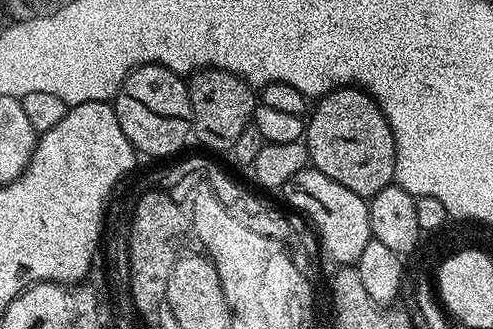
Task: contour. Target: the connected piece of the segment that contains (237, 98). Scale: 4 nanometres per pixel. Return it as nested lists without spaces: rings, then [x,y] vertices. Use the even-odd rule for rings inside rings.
[[[205,68],[194,72],[188,80],[192,105],[192,138],[213,151],[232,150],[243,129],[250,126],[257,95],[254,88],[230,71]]]

